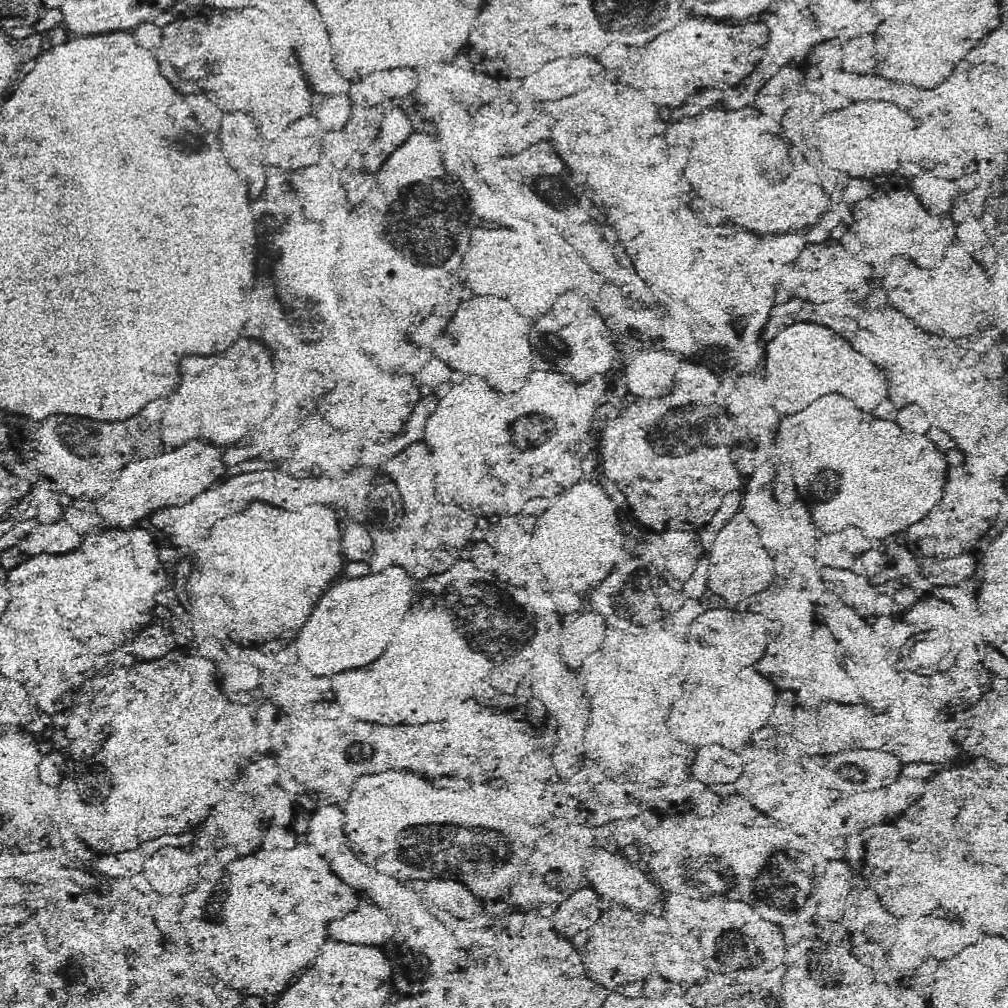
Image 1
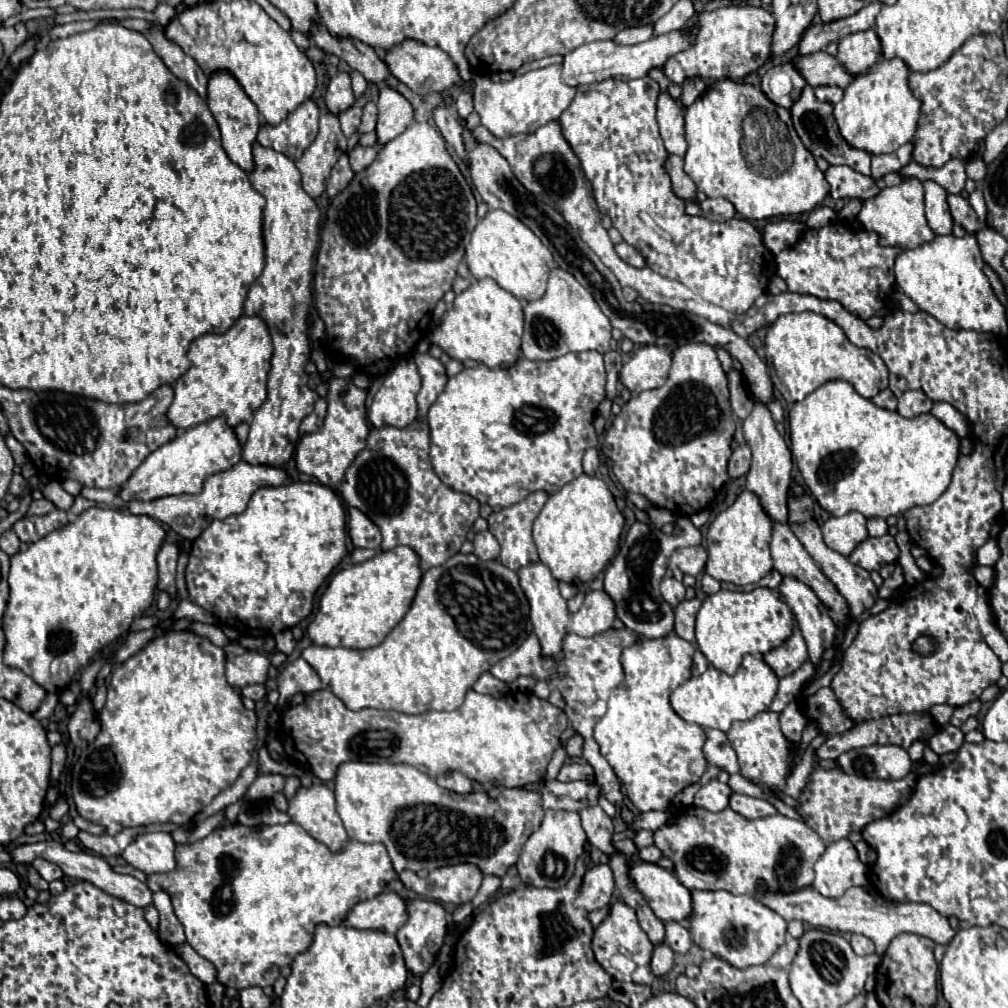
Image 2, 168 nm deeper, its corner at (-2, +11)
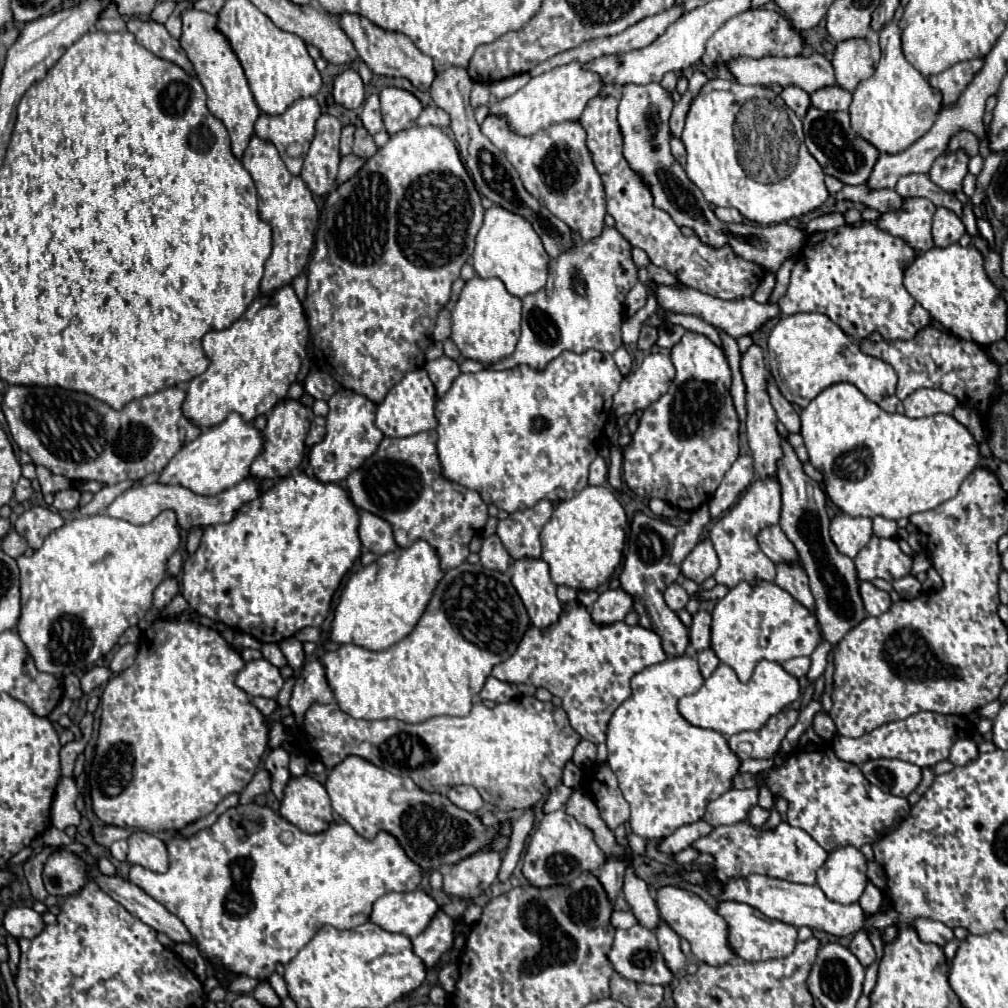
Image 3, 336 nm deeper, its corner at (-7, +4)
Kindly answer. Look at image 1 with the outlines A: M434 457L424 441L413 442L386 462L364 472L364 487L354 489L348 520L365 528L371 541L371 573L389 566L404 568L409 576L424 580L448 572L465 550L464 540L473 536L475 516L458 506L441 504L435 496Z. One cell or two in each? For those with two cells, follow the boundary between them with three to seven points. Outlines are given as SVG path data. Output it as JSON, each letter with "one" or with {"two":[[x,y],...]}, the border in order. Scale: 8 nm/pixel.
{"A":"one"}

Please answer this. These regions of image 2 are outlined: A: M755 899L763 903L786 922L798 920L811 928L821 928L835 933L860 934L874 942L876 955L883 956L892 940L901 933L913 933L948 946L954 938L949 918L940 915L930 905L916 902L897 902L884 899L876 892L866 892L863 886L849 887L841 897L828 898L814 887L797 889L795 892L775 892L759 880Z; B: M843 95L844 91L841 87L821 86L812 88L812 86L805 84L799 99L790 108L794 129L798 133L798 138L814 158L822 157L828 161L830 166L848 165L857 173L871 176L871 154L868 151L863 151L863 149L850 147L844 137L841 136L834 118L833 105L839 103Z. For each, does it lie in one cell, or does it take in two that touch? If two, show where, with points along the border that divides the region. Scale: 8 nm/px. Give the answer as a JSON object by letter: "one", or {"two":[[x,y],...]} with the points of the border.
{"A":"one","B":{"two":[[814,88],[814,95],[823,102],[829,102],[832,106]]}}

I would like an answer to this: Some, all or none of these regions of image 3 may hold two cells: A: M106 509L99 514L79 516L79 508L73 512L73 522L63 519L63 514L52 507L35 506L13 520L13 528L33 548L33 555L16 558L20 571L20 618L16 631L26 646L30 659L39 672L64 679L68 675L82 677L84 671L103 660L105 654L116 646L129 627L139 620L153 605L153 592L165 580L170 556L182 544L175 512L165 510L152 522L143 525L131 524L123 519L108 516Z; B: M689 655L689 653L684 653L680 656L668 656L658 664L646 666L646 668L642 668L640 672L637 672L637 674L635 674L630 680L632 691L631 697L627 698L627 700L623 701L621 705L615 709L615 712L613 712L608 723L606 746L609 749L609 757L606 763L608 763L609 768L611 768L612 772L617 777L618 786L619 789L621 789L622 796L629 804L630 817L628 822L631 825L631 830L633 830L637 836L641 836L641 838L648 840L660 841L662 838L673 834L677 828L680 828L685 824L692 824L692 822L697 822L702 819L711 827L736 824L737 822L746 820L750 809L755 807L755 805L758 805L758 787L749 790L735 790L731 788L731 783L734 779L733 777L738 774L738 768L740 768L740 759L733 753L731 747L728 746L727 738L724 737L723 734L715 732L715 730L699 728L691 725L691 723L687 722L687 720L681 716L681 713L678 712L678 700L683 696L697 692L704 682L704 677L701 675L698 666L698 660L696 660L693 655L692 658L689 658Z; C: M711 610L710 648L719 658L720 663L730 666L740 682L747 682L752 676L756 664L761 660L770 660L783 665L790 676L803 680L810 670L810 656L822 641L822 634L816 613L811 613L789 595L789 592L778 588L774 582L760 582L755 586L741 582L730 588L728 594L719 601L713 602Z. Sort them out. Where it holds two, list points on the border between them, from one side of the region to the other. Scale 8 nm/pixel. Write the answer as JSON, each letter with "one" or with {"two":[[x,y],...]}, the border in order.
{"A":{"two":[[67,520],[50,534],[34,550]]},"B":{"two":[[730,787],[705,806],[702,818]]},"C":{"two":[[809,657],[807,655],[791,657],[782,664]]}}

